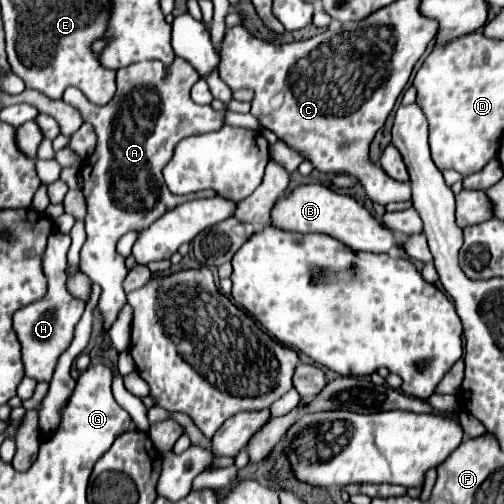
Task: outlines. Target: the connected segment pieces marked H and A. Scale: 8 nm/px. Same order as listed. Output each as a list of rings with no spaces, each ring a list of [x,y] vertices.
[[[52,233],[48,239],[48,247],[44,253],[44,273],[48,277],[48,293],[14,313],[14,331],[22,345],[22,363],[28,377],[34,381],[50,381],[56,369],[58,357],[66,351],[74,337],[74,327],[84,313],[84,303],[72,297],[66,289],[66,253],[70,249],[70,235]]]
[[[176,57],[172,67],[166,71],[164,65],[160,61],[142,61],[142,63],[134,63],[128,65],[124,69],[120,69],[120,83],[118,83],[118,91],[114,95],[114,99],[108,105],[94,105],[90,103],[76,87],[68,87],[64,93],[64,101],[74,105],[82,119],[92,123],[96,135],[98,135],[98,143],[96,149],[90,157],[86,157],[80,177],[84,181],[82,193],[86,199],[86,243],[82,247],[80,253],[80,269],[102,287],[100,299],[98,299],[98,313],[102,315],[102,323],[104,323],[104,337],[102,337],[102,349],[110,349],[112,341],[108,337],[108,331],[112,327],[112,323],[118,319],[120,309],[126,305],[126,293],[122,289],[122,281],[126,277],[126,265],[124,265],[124,257],[116,253],[116,241],[128,233],[128,231],[142,231],[146,229],[152,221],[156,221],[164,211],[170,211],[186,201],[192,199],[202,199],[202,197],[214,197],[214,191],[198,191],[198,193],[190,193],[190,195],[172,195],[162,179],[162,167],[170,161],[172,157],[172,149],[178,145],[180,139],[190,137],[190,135],[200,135],[200,133],[210,133],[210,131],[218,131],[224,125],[224,115],[226,111],[214,111],[210,105],[198,105],[190,99],[190,89],[192,85],[200,79],[198,71],[182,57]]]

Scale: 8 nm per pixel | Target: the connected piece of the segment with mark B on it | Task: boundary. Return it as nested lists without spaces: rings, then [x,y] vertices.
[[[298,185],[292,193],[280,197],[274,203],[270,217],[272,225],[278,229],[296,233],[324,233],[336,237],[354,251],[388,253],[392,247],[400,247],[392,231],[388,231],[382,223],[378,223],[360,203],[356,203],[350,195],[334,193],[326,185]]]

